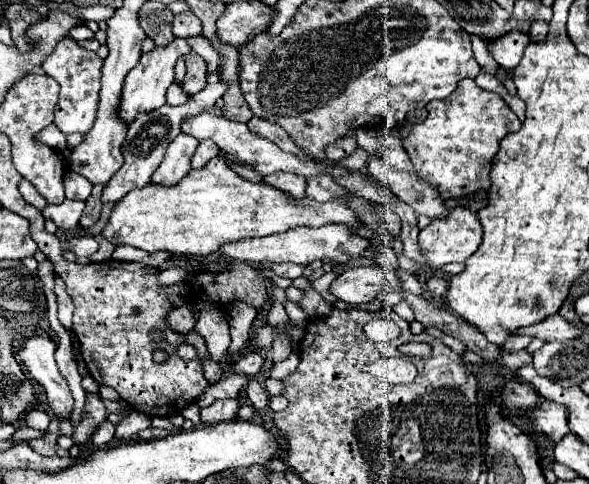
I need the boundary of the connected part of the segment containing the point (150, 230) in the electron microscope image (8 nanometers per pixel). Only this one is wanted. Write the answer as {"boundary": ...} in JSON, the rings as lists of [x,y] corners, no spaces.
{"boundary":[[[214,157],[202,169],[192,169],[178,185],[132,189],[114,205],[102,237],[114,245],[130,245],[148,253],[162,249],[174,255],[206,257],[218,253],[230,241],[264,237],[296,227],[322,227],[326,223],[344,223],[354,233],[358,217],[346,207],[344,199],[318,203],[306,197],[296,201],[266,183],[250,183],[238,177],[222,157]]]}

